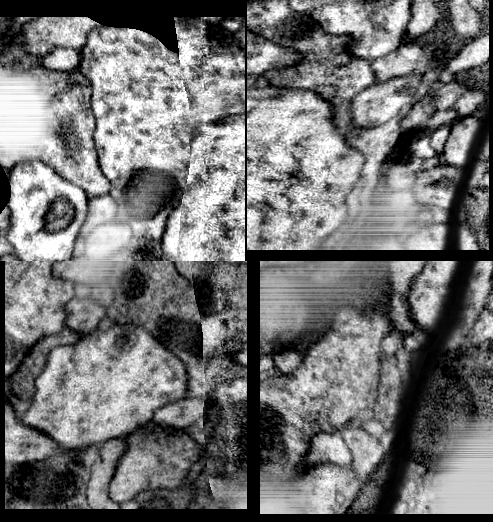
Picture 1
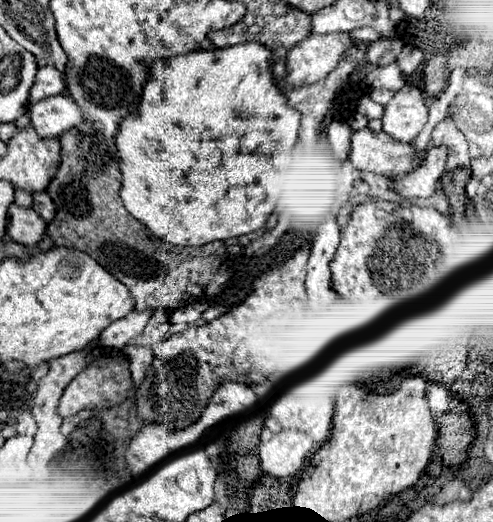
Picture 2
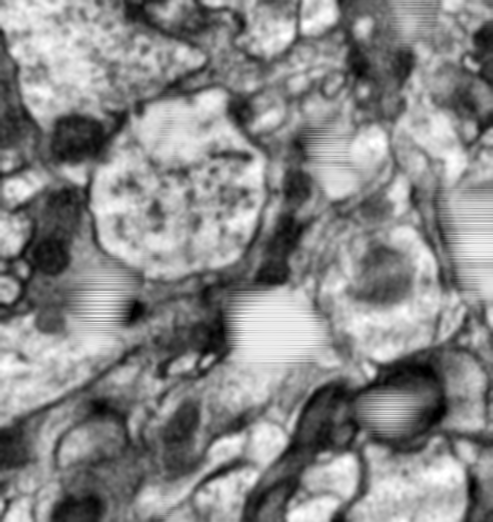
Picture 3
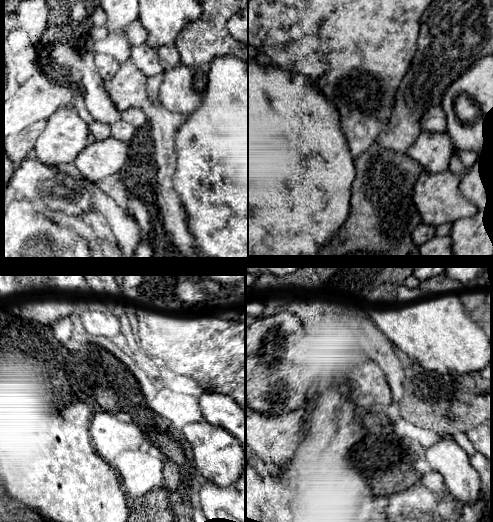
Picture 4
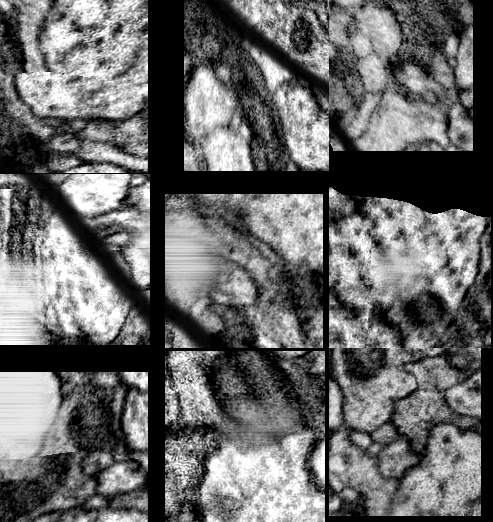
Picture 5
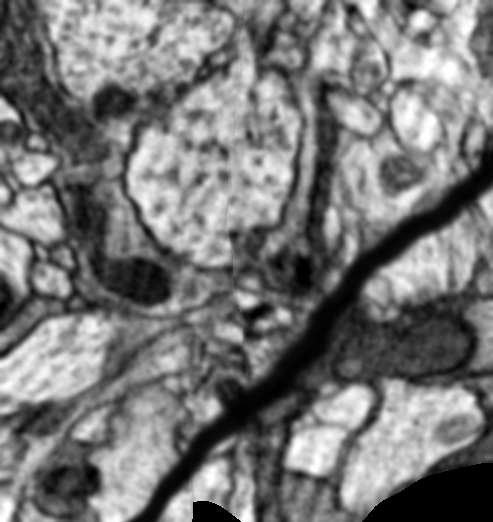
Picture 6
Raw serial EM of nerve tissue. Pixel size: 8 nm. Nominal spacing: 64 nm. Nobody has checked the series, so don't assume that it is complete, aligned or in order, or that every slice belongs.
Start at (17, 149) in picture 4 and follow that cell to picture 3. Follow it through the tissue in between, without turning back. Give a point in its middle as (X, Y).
(408, 158)

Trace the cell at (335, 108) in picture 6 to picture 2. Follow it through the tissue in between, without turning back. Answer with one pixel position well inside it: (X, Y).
(377, 152)

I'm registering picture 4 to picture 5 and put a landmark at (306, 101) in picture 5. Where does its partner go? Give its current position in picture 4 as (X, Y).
(219, 435)

